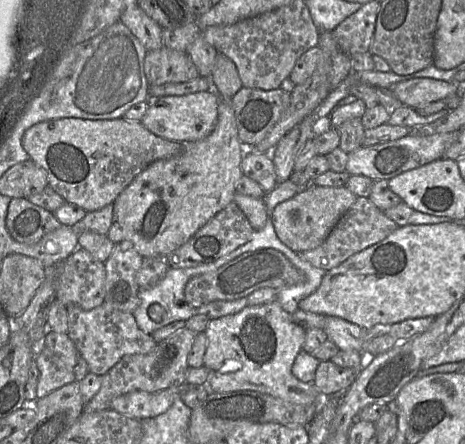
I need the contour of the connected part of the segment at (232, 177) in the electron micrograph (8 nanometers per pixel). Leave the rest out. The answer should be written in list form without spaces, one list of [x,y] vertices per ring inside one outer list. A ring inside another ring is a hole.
[[[220,96],[220,102],[218,106],[218,120],[214,130],[205,138],[191,142],[184,143],[184,151],[172,158],[155,161],[154,163],[147,166],[118,196],[113,202],[113,218],[110,229],[106,234],[107,237],[114,242],[119,244],[122,242],[129,242],[132,244],[134,249],[144,258],[148,257],[165,257],[171,251],[177,249],[184,243],[186,243],[201,227],[203,227],[211,218],[217,213],[223,210],[228,204],[234,200],[236,194],[236,185],[238,180],[243,176],[241,170],[241,161],[245,155],[245,146],[241,143],[238,137],[237,124],[233,108],[229,100],[223,99]]]

